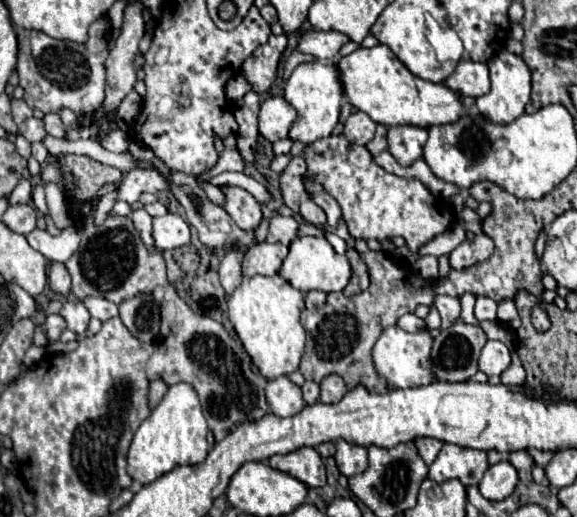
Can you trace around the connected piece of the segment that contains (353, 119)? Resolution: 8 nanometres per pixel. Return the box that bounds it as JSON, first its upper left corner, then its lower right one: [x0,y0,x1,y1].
[344,111,376,145]

